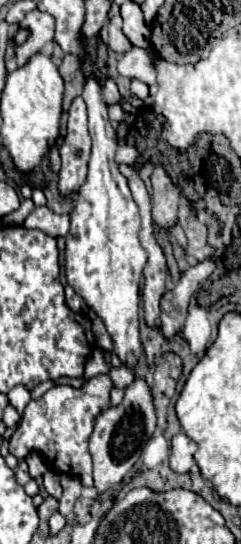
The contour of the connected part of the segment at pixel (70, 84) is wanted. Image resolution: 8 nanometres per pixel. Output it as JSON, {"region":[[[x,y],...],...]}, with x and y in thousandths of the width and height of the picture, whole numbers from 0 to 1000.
{"region":[[[270,101],[245,134],[270,149],[270,178],[261,178],[261,204],[286,204],[295,186],[336,175],[344,167],[344,138],[328,127],[328,108],[311,101]]]}

